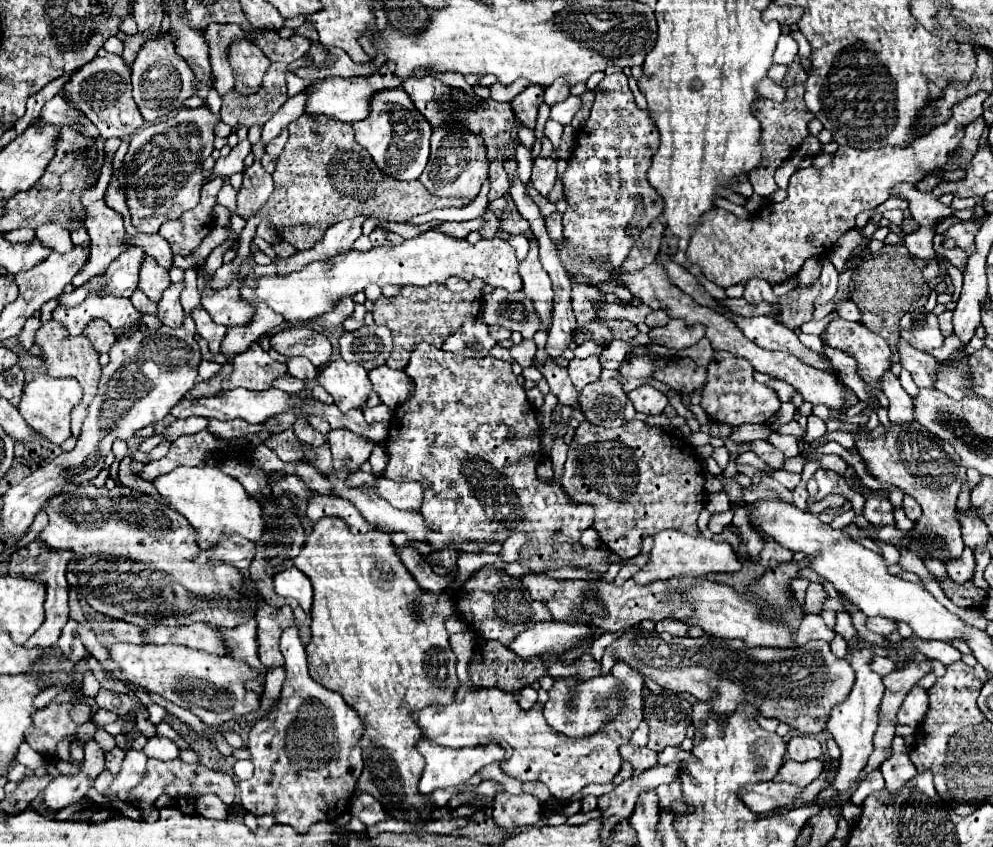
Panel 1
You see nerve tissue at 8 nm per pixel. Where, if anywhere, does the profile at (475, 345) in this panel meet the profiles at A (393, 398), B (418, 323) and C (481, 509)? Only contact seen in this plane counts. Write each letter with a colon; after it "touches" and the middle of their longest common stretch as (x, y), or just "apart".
A: apart
B: touches (457, 330)
C: touches (463, 354)

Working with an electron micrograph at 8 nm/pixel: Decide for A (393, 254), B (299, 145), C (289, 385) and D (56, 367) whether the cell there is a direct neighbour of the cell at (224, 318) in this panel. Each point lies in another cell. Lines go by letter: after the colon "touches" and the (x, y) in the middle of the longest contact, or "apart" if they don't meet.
A: touches (242, 296)
B: touches (224, 286)
C: apart
D: apart

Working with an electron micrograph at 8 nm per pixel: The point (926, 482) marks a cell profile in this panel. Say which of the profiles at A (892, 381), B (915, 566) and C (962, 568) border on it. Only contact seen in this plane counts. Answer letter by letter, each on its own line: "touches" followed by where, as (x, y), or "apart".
A: touches (903, 422)
B: touches (914, 551)
C: touches (957, 557)

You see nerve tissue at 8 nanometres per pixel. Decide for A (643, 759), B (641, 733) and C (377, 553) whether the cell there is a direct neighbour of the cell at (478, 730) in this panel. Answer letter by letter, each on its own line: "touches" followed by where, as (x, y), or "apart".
A: touches (619, 750)
B: touches (636, 728)
C: touches (430, 706)

